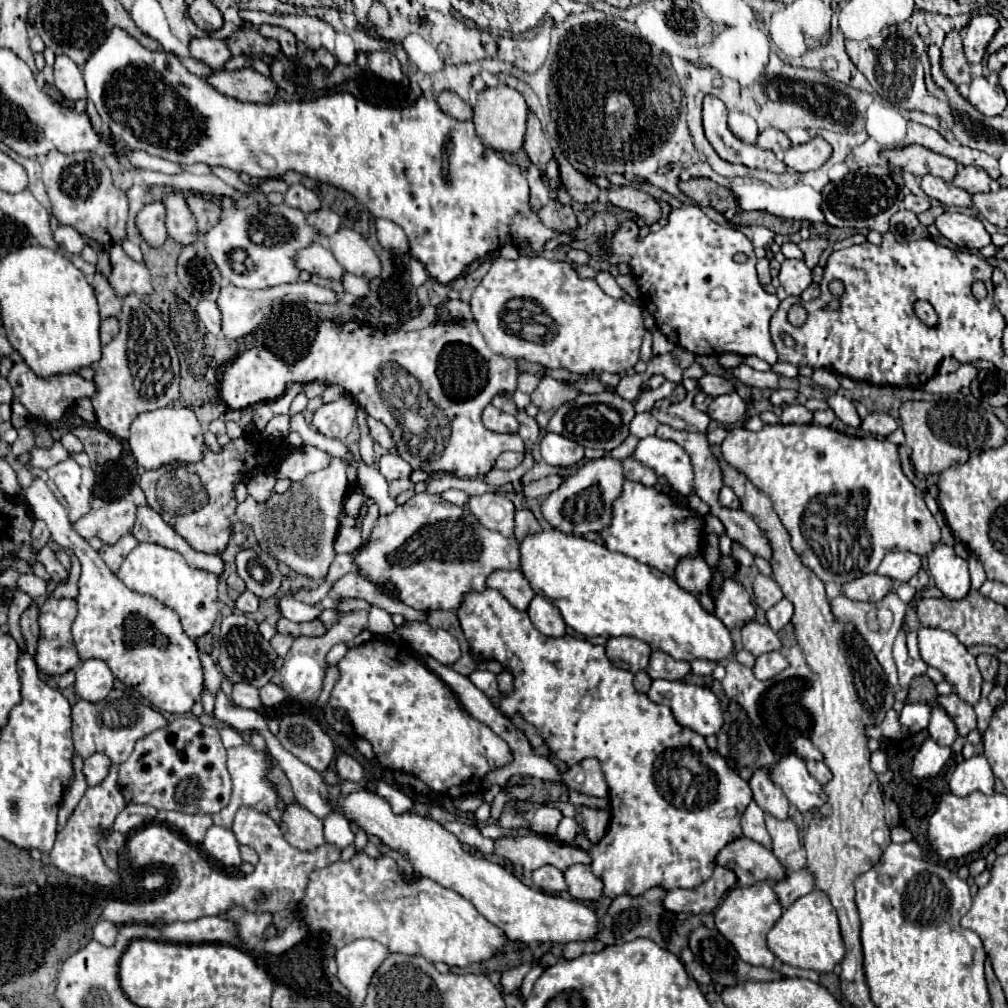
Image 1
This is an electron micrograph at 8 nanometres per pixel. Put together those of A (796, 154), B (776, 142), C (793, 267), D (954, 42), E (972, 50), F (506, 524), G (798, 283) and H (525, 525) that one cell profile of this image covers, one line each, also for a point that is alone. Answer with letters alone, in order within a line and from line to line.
A
B
C G
D
E
F
H

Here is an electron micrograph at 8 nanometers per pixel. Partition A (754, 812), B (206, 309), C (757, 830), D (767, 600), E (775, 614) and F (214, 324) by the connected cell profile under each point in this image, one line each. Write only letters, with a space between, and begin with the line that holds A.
A C
B F
D
E

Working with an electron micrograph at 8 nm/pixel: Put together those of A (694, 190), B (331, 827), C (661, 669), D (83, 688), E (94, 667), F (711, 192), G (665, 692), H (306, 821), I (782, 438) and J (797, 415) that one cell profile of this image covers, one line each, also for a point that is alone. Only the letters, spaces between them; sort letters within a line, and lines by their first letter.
A F
B
C
D E
G
H
I
J

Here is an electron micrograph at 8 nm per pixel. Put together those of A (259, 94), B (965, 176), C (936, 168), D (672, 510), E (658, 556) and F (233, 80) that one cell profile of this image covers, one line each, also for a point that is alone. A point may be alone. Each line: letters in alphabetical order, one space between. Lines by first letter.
A F
B
C
D E

